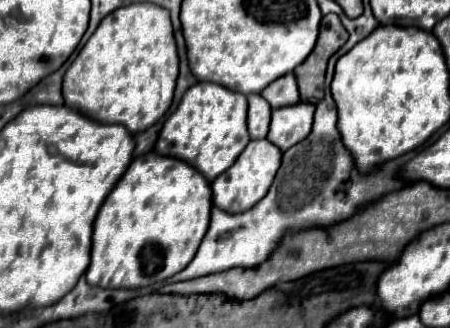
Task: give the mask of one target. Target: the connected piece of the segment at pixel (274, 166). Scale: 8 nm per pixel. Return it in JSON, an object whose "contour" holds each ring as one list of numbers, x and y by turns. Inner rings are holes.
{"contour":[[251,140,247,144,247,148,239,154,235,164,211,182,213,204,225,212,249,210,267,194,267,190,279,170,279,164,281,164,281,150,277,150,277,146,273,146,269,140]]}

